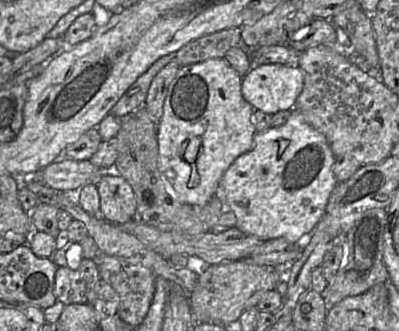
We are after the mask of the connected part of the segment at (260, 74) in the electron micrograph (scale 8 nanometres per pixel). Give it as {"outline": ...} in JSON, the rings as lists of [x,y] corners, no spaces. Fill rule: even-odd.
{"outline":[[[264,64],[243,77],[243,98],[254,110],[274,115],[292,110],[303,88],[303,73],[296,64]]]}

